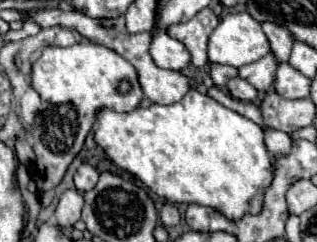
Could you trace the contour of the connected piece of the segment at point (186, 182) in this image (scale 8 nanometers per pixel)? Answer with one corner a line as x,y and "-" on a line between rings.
193,87
173,105
137,107
129,113
101,109
95,141
115,165
139,177
159,197
213,207
227,219
261,213
263,195
273,181
273,163
263,143
263,129

